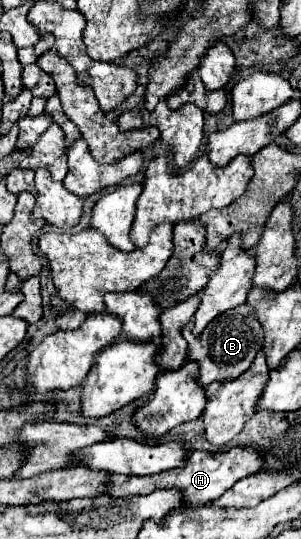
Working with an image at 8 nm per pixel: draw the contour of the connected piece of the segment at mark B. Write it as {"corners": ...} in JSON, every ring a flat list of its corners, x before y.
{"corners":[[239,305,231,311,225,311,223,315,213,319,199,337,191,335,191,323,185,325,181,333,189,343,187,361,195,361,199,365,197,381,201,387,209,387,215,381,219,383,235,381,241,373,245,373,251,367,255,355,261,351,263,345,263,335,261,335,263,331,259,331,259,321,255,319,255,313,247,305]]}

